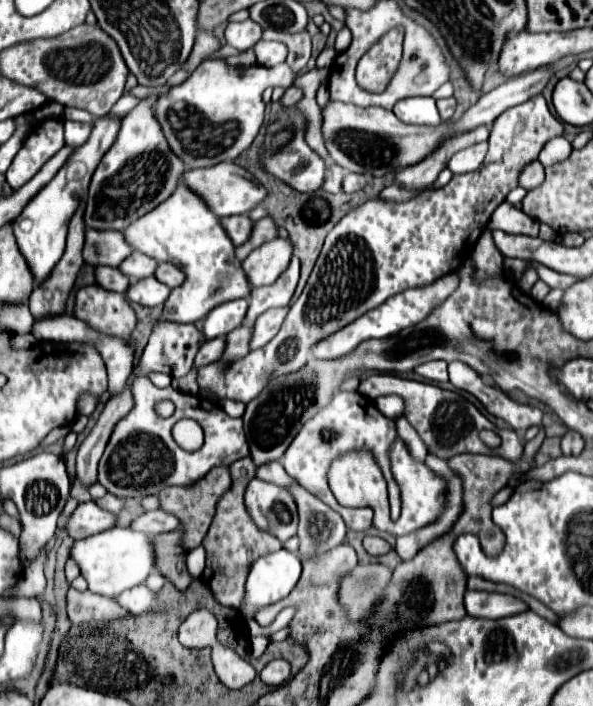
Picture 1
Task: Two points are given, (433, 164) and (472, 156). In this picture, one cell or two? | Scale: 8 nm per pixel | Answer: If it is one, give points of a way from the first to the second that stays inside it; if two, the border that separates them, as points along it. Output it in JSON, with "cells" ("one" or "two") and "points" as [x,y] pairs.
{"cells":"two","points":[[448,168],[451,157],[459,151],[483,141],[488,142]]}

